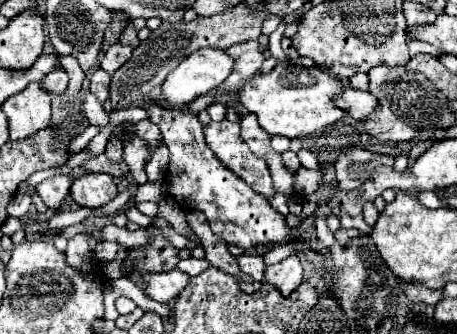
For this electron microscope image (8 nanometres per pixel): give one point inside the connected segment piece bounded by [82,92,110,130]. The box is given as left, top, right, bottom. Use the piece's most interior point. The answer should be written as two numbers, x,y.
91,107

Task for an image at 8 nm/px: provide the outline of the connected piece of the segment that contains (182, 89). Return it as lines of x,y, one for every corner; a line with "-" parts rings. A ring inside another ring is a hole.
202,48
192,52
190,56
186,56
162,82
162,96
166,106
184,106
188,102
192,102
196,96
218,88
228,74
232,72
232,58
228,54
224,54
224,50
218,48

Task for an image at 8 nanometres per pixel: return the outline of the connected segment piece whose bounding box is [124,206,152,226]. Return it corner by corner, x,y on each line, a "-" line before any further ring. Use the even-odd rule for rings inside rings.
128,206
128,208
124,210
124,214
126,214
126,218
128,218
130,222
136,222
138,226
148,226
148,224
152,222
152,218
144,216
136,206

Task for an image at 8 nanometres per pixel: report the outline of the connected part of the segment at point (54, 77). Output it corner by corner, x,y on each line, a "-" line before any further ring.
56,68
54,72
50,72
44,80
42,80
42,88
46,94
54,96
54,94
62,94
68,86
68,76
62,68

